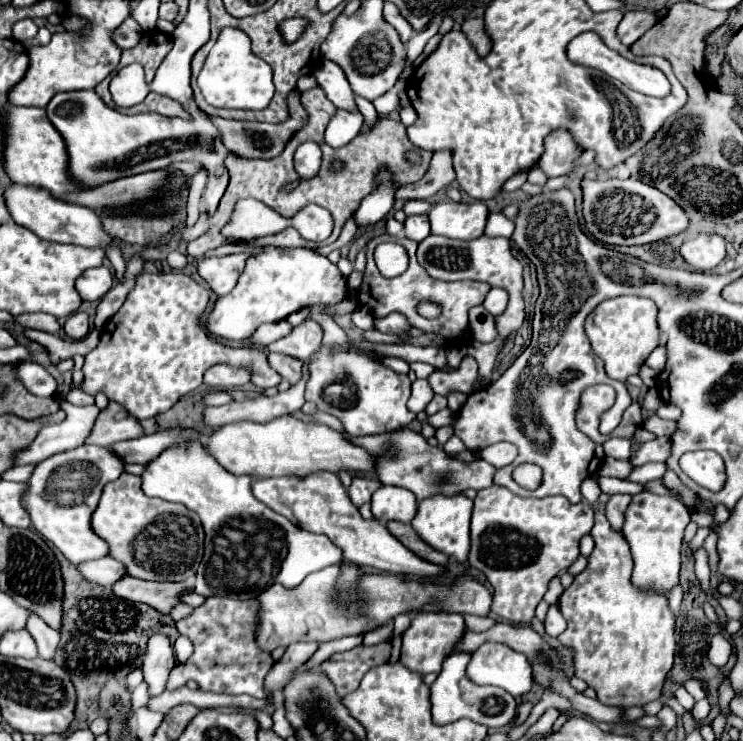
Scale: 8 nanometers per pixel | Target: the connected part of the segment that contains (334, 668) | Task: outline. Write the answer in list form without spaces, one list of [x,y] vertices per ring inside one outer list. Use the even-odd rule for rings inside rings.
[[[383,642],[377,646],[355,646],[347,652],[337,652],[321,664],[321,670],[329,674],[331,682],[337,686],[337,692],[347,696],[359,688],[361,678],[367,670],[377,664],[387,662],[391,656],[391,644]]]

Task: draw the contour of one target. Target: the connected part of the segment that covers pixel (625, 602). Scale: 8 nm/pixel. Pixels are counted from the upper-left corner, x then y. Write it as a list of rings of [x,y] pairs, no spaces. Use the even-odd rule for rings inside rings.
[[[603,510],[595,512],[595,526],[591,534],[595,538],[595,548],[589,556],[589,564],[581,574],[575,576],[573,584],[565,588],[559,598],[559,610],[567,620],[567,630],[559,636],[559,640],[563,646],[569,646],[573,650],[575,676],[585,680],[587,686],[591,686],[597,692],[597,700],[601,704],[619,708],[645,706],[647,702],[653,702],[663,694],[667,674],[673,666],[677,648],[673,632],[675,618],[667,606],[665,596],[643,594],[635,586],[631,586],[631,548],[623,534],[611,530]]]

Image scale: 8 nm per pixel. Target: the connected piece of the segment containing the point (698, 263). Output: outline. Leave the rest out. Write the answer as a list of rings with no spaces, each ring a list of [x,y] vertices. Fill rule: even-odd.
[[[699,234],[681,246],[681,256],[693,270],[713,270],[725,258],[725,240],[717,234]]]

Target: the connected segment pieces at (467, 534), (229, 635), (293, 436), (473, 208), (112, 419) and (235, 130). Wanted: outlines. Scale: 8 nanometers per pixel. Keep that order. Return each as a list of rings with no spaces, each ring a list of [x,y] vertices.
[[[433,496],[419,502],[411,526],[419,534],[419,538],[425,540],[431,548],[447,554],[449,558],[455,558],[457,562],[467,562],[471,552],[471,514],[473,514],[473,500],[469,500],[467,496],[455,496],[455,498]]]
[[[209,596],[187,618],[177,622],[179,634],[185,634],[195,644],[195,652],[183,664],[177,664],[169,678],[167,688],[175,690],[185,686],[187,680],[195,680],[199,690],[215,694],[249,694],[253,698],[265,698],[265,676],[271,670],[273,658],[257,650],[253,638],[253,626],[257,624],[257,600],[236,600],[228,596]]]
[[[279,416],[265,424],[253,420],[239,420],[223,424],[205,440],[207,452],[235,476],[251,478],[275,478],[275,476],[303,476],[317,470],[349,470],[349,472],[371,472],[371,456],[341,438],[335,430],[321,424],[307,424],[295,416]]]
[[[441,202],[429,212],[431,234],[449,236],[457,240],[473,240],[483,234],[489,210],[483,202]]]
[[[109,402],[109,408],[97,416],[95,426],[93,426],[91,434],[87,436],[85,444],[111,446],[113,442],[131,440],[141,434],[143,434],[143,430],[137,424],[137,420],[131,414],[127,414],[125,410],[121,410],[121,406],[117,406],[115,402]]]
[[[293,90],[287,96],[287,108],[289,108],[289,120],[279,122],[279,124],[263,124],[263,122],[251,122],[251,120],[227,120],[227,118],[219,118],[219,116],[209,116],[209,120],[213,122],[213,126],[219,130],[221,142],[225,144],[225,148],[233,150],[235,154],[247,156],[247,158],[275,158],[277,154],[281,154],[281,150],[285,148],[285,144],[289,142],[289,138],[305,124],[305,110],[299,106],[299,92]]]

